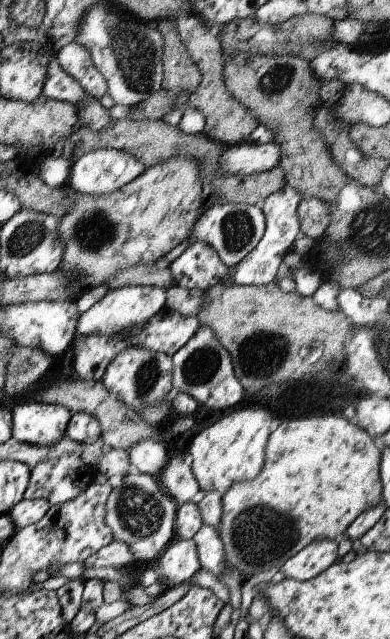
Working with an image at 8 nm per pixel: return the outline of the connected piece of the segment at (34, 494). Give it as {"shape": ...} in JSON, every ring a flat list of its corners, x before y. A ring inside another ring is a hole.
{"shape":[[82,450,63,454,51,461,37,463,31,469,25,499,45,499,50,506,71,502,87,490,90,469,81,460]]}

